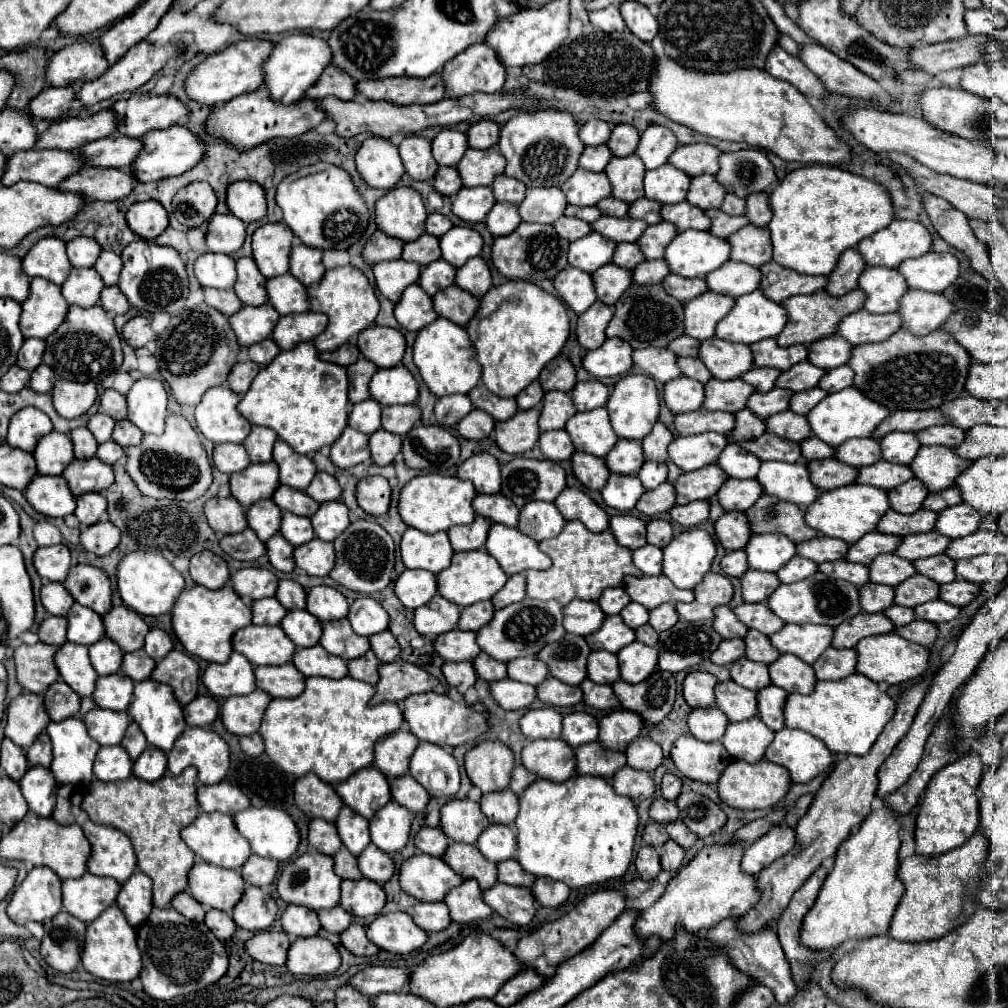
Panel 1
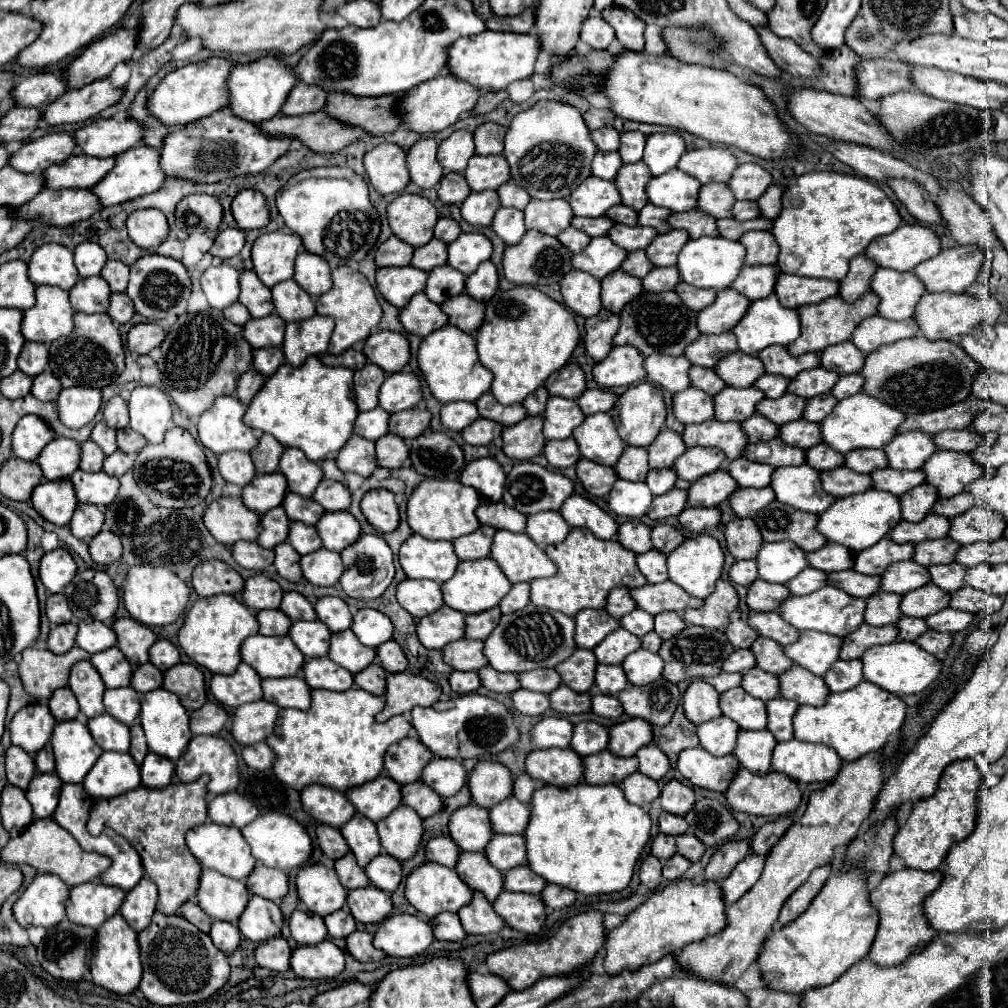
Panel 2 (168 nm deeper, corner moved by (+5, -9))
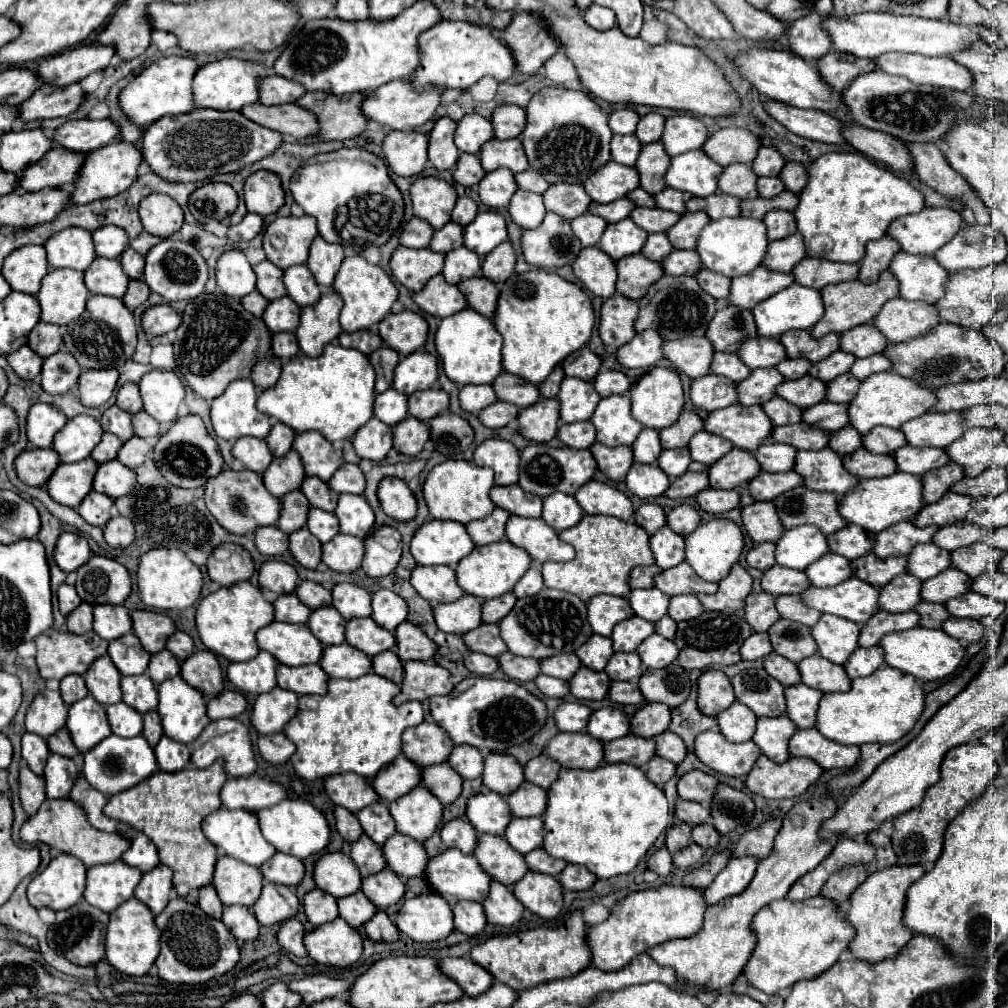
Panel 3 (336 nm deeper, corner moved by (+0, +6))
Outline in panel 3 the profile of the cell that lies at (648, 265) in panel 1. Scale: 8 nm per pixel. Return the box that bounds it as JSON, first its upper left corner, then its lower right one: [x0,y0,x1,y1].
[660,250,702,276]

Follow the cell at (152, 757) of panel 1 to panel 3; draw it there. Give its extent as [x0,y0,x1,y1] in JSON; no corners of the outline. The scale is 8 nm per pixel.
[154,736,190,772]

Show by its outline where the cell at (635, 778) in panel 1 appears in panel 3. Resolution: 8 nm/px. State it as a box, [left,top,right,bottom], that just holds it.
[644,756,676,786]

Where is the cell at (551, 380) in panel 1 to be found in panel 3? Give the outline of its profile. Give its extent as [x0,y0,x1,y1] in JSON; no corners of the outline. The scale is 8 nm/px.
[562,348,600,382]

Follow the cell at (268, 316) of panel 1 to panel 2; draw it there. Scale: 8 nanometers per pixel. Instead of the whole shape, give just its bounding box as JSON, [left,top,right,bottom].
[243,313,285,349]

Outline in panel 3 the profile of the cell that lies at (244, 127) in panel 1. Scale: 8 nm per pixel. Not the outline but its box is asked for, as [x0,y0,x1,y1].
[140,108,282,182]

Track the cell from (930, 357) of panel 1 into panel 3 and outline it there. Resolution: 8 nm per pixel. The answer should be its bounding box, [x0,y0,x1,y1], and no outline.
[882,322,1004,390]

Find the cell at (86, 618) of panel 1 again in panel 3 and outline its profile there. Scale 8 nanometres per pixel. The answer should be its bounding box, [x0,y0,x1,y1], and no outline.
[94,604,132,640]

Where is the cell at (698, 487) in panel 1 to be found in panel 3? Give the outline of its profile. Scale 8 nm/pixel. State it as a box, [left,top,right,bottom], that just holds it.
[708,448,760,490]

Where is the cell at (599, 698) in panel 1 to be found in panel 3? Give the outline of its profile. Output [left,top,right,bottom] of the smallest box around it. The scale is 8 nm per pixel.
[608,682,644,704]

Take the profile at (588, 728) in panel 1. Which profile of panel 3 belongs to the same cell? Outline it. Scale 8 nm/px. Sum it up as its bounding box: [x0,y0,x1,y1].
[588,708,628,742]

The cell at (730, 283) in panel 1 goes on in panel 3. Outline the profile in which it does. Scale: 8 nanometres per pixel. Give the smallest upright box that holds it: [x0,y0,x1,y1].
[762,234,804,272]

